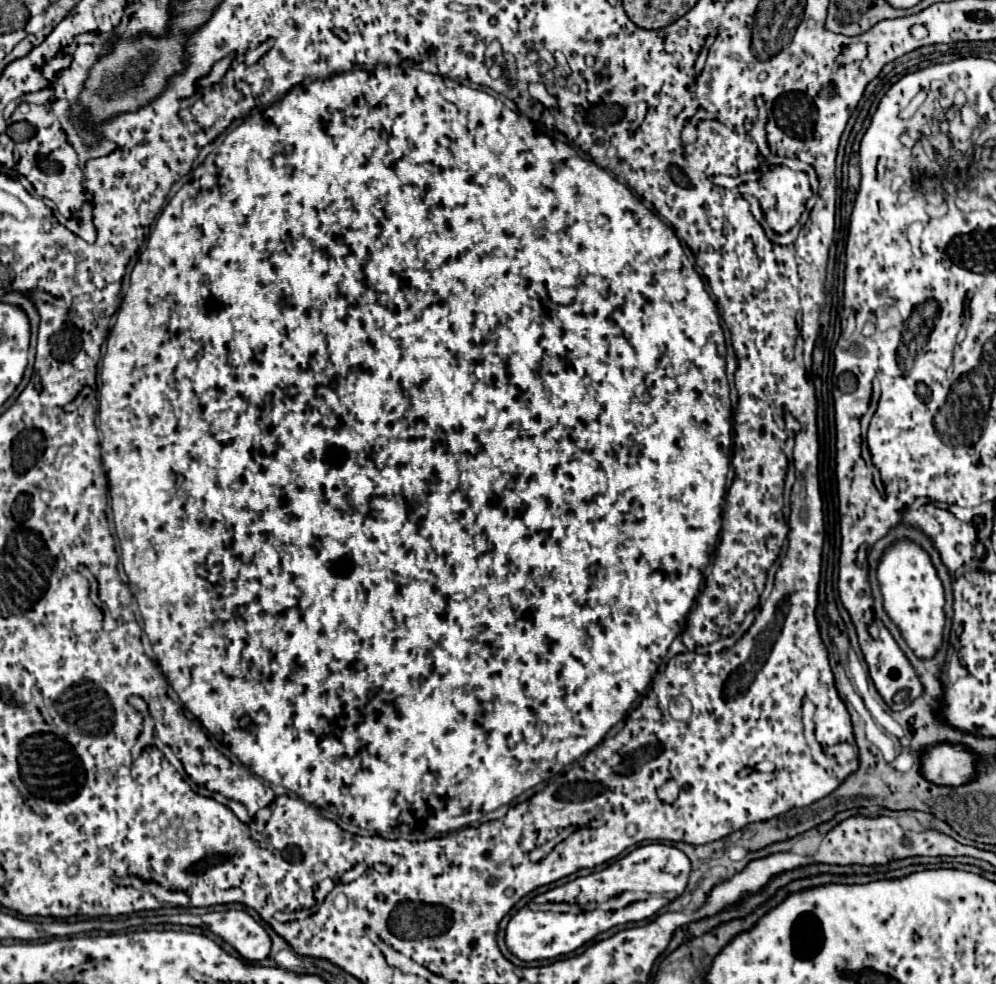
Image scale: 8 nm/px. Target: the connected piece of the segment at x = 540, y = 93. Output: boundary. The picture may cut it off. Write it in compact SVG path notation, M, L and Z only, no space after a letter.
M529 84L529 94L531 94L535 100L539 100L541 104L545 104L547 108L557 108L557 98L553 98L553 96L545 90L545 86L531 86L531 84Z

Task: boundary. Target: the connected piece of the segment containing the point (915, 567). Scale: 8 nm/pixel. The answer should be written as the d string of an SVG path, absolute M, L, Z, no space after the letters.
M897 542L883 554L877 568L877 578L881 584L885 610L891 620L899 626L909 648L919 658L931 658L941 644L941 632L945 624L945 596L941 580L929 556L913 542Z

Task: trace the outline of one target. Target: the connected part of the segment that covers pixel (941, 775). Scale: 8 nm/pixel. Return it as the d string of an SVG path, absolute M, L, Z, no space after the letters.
M951 744L933 746L931 750L923 752L921 760L923 760L921 774L933 784L959 786L969 782L975 772L973 766L975 756L961 746L951 746Z

